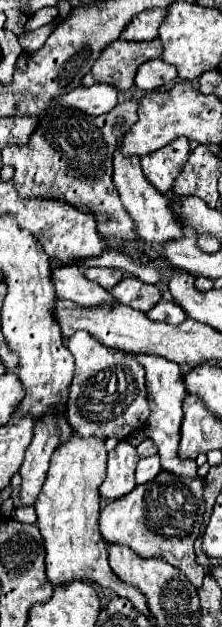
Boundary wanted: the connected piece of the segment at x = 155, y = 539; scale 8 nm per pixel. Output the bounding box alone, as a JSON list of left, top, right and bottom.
[98,469,204,587]

